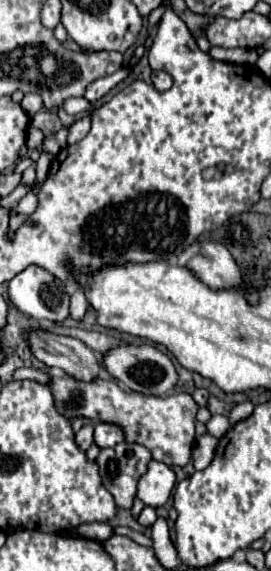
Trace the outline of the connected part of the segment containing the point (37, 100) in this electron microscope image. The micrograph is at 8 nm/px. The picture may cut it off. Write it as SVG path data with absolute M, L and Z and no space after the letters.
M24 94L20 106L28 116L34 116L38 110L42 110L42 98L38 94Z

